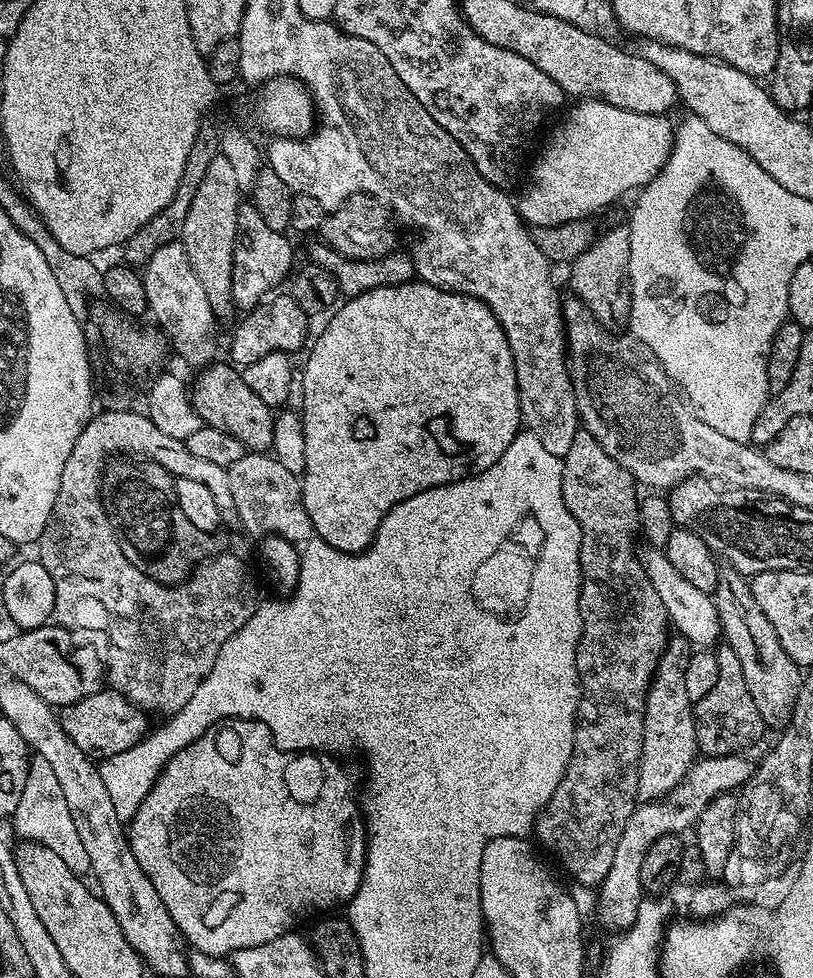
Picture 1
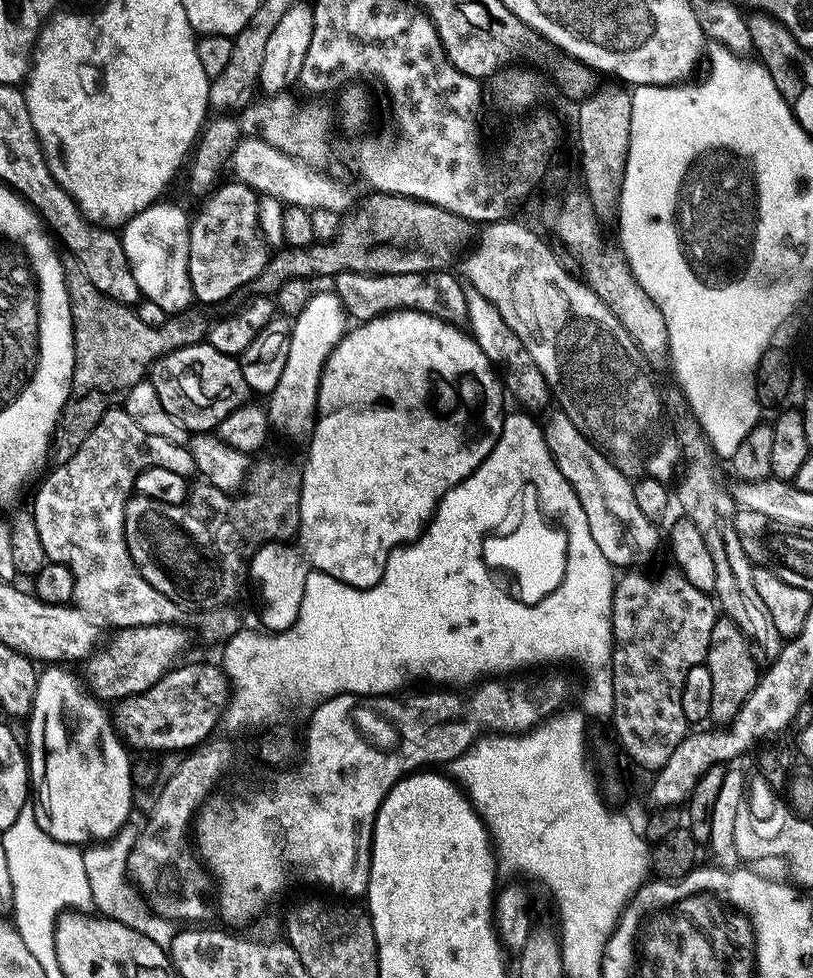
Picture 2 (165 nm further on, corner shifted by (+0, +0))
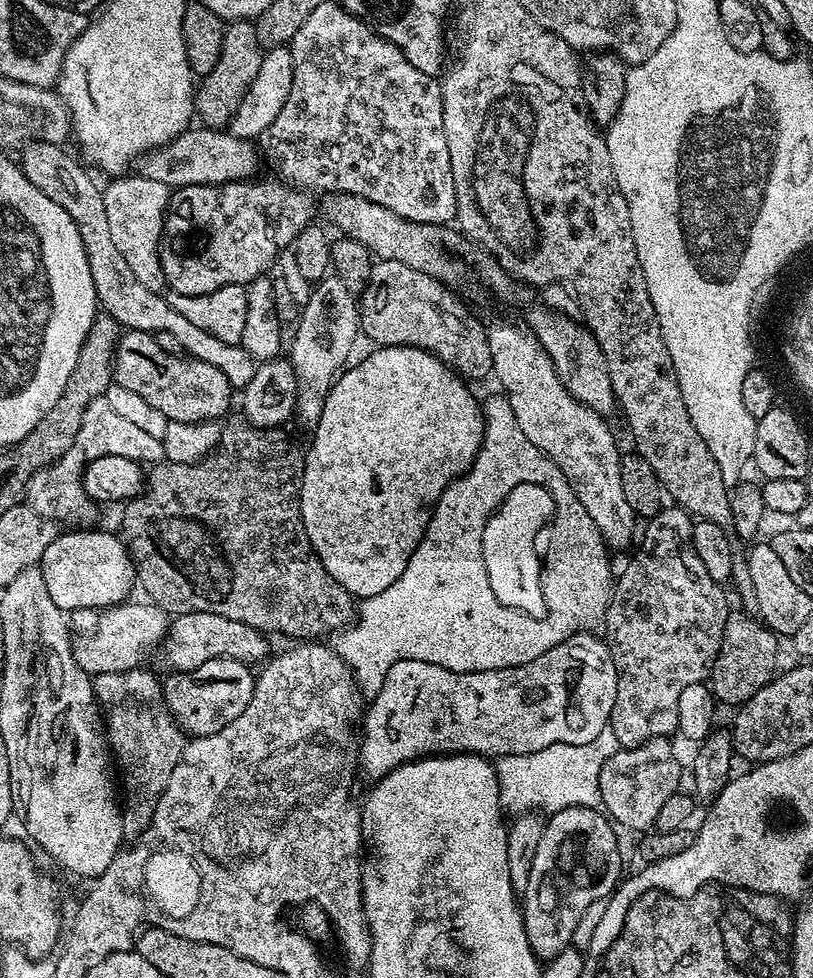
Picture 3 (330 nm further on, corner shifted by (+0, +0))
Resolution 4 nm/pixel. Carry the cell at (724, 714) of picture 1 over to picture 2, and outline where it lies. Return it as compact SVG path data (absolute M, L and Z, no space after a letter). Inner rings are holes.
M721 615L714 622L714 630L710 630L710 646L708 647L706 665L710 670L711 677L709 712L711 723L731 725L736 715L742 710L744 703L756 691L758 665L752 656L747 638L728 616Z

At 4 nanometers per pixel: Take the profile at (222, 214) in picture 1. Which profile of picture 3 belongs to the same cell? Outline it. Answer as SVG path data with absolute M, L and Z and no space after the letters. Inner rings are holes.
M236 22L225 31L224 54L220 57L219 64L203 77L198 95L195 97L194 106L205 125L210 129L224 130L231 125L233 118L238 114L242 102L246 98L248 88L256 80L260 67L265 58L262 51L260 38L255 27L251 23Z

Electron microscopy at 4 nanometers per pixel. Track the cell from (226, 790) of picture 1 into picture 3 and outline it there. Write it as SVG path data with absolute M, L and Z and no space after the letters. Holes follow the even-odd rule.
M576 638L571 642L565 642L559 644L558 646L554 646L550 650L546 650L546 654L542 654L534 661L534 667L532 666L521 666L519 668L491 668L490 670L486 670L485 672L455 672L454 670L450 670L449 668L443 668L442 666L438 666L437 664L431 664L430 662L426 662L425 660L399 660L398 662L394 662L390 666L390 670L386 674L386 678L382 682L382 686L380 689L371 697L370 703L367 705L366 711L363 713L362 721L364 720L364 732L362 728L362 739L358 744L358 764L362 769L363 775L364 772L368 776L372 776L371 779L373 781L380 780L383 776L388 776L392 773L395 768L400 768L403 764L410 764L413 760L423 760L430 756L439 756L441 754L475 754L477 756L483 756L485 758L493 758L492 756L496 756L495 758L503 758L505 756L529 756L530 754L534 754L538 750L542 750L543 748L549 748L550 746L554 746L555 744L583 744L585 746L591 745L590 742L595 738L596 735L600 732L600 727L607 725L609 723L610 717L612 715L612 708L616 705L616 661L615 659L610 658L610 648L607 643L599 644L596 640L580 640L584 638Z

